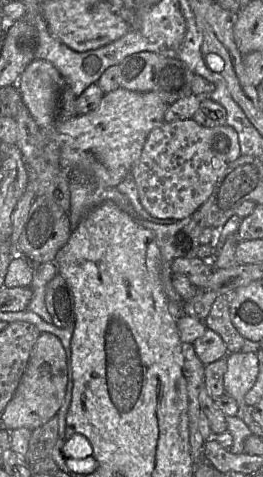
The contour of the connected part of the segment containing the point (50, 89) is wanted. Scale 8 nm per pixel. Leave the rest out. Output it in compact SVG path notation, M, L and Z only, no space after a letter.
M34 59L18 80L18 90L30 114L39 126L55 120L58 97L65 81L50 62Z

